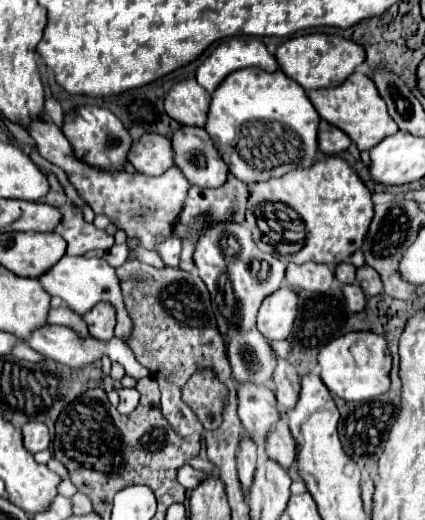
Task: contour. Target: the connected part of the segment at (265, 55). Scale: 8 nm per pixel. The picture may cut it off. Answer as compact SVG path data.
M235 36L220 43L212 55L198 67L196 79L206 91L214 91L230 73L246 67L278 71L278 61L268 53L266 45L252 37Z

